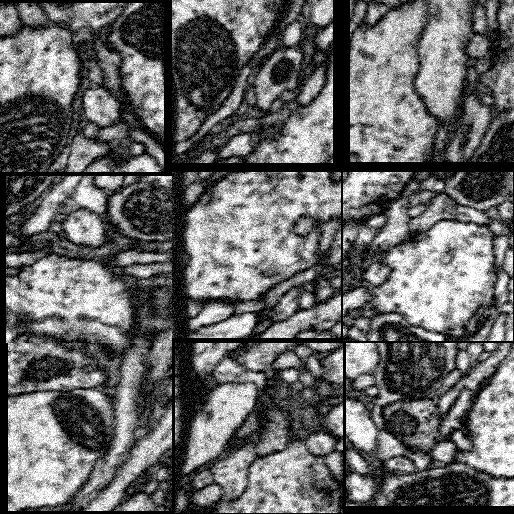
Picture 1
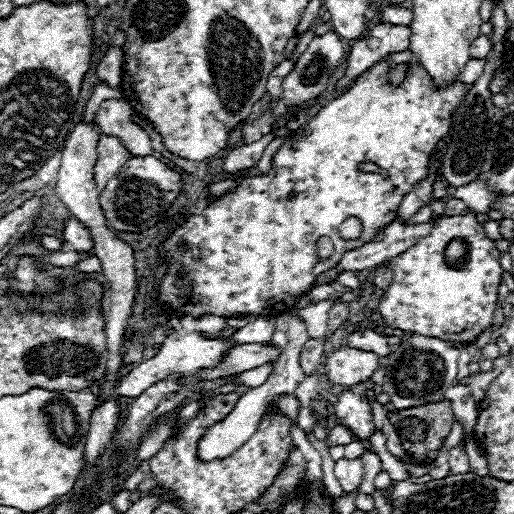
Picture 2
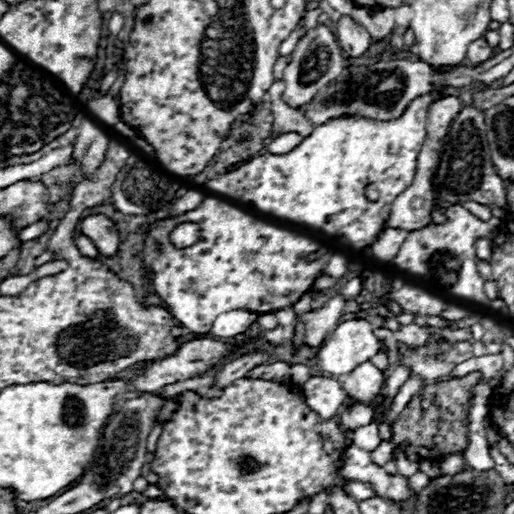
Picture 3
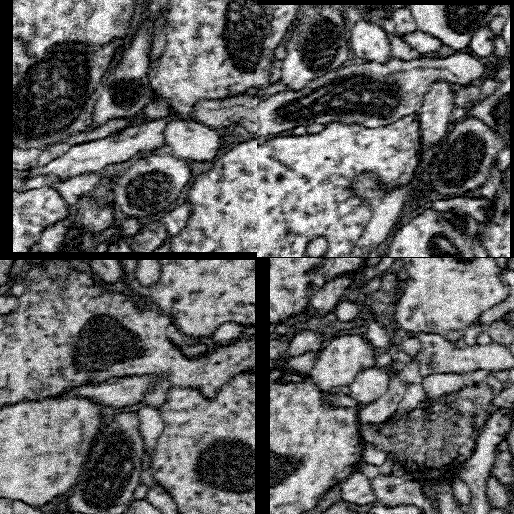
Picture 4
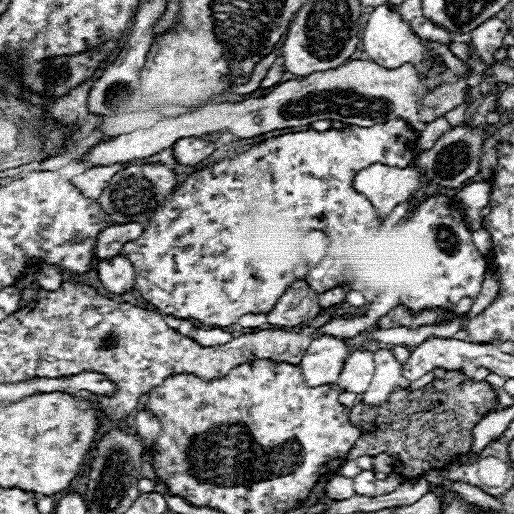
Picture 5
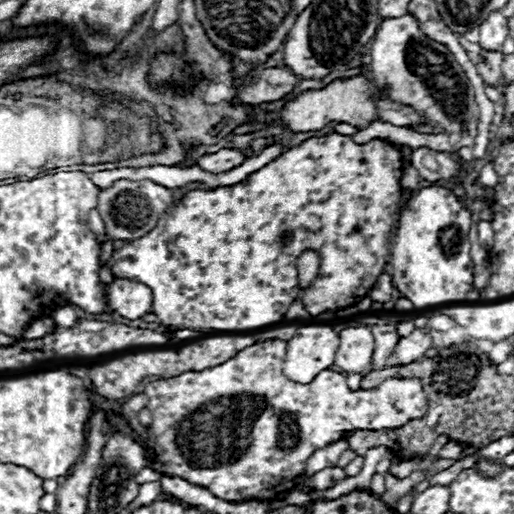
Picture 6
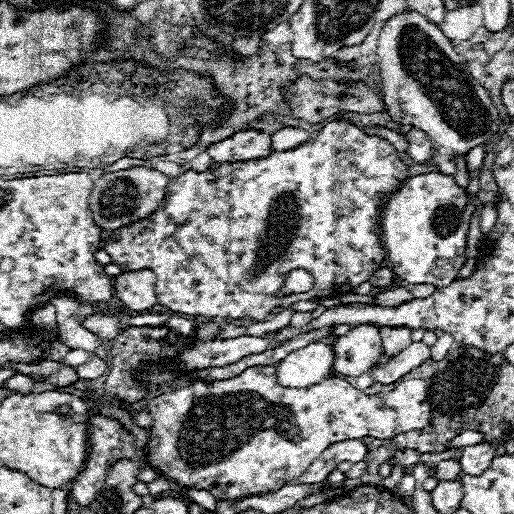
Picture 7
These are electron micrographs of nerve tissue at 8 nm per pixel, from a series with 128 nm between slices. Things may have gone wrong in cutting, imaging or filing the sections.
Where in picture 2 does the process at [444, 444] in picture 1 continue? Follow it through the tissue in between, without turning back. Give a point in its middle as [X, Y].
[459, 460]

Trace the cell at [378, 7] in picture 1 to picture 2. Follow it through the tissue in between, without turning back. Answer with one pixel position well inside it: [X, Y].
[384, 40]

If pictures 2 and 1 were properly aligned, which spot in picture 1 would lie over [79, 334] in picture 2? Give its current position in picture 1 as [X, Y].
[97, 339]

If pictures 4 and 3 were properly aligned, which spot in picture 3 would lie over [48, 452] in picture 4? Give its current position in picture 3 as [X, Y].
[54, 442]

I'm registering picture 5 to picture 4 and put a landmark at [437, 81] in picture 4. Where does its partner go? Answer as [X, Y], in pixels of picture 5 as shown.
[441, 77]

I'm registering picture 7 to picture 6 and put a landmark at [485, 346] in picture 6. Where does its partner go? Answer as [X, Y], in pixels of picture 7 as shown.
[487, 358]

